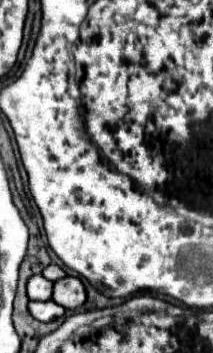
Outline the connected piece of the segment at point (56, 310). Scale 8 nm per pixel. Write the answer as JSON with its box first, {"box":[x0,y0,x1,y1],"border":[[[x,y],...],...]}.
{"box":[28,300,66,322],"border":[[[54,300],[30,302],[28,308],[30,308],[30,314],[32,314],[36,320],[40,320],[40,322],[52,322],[54,318],[58,318],[58,316],[62,316],[62,314],[66,312],[66,310],[64,310],[60,304],[56,304]]]}

